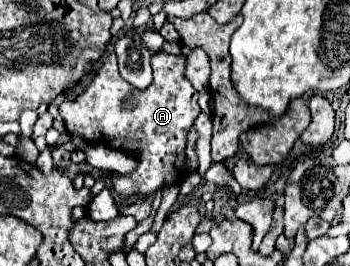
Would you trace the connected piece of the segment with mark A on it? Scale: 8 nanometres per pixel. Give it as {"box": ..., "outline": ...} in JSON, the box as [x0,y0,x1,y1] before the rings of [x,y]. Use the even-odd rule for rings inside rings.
{"box":[60,52,200,198],"outline":[[[156,52],[152,56],[154,80],[150,88],[138,92],[122,80],[116,56],[110,54],[96,70],[84,92],[60,104],[60,114],[68,134],[82,136],[88,144],[104,144],[112,150],[122,150],[136,156],[138,166],[130,174],[108,176],[112,180],[112,190],[122,198],[130,198],[134,194],[148,198],[160,188],[182,184],[182,180],[188,176],[186,134],[192,122],[198,118],[200,106],[198,92],[184,78],[184,64],[186,56]],[[126,100],[132,100],[134,108],[124,108]]]}

